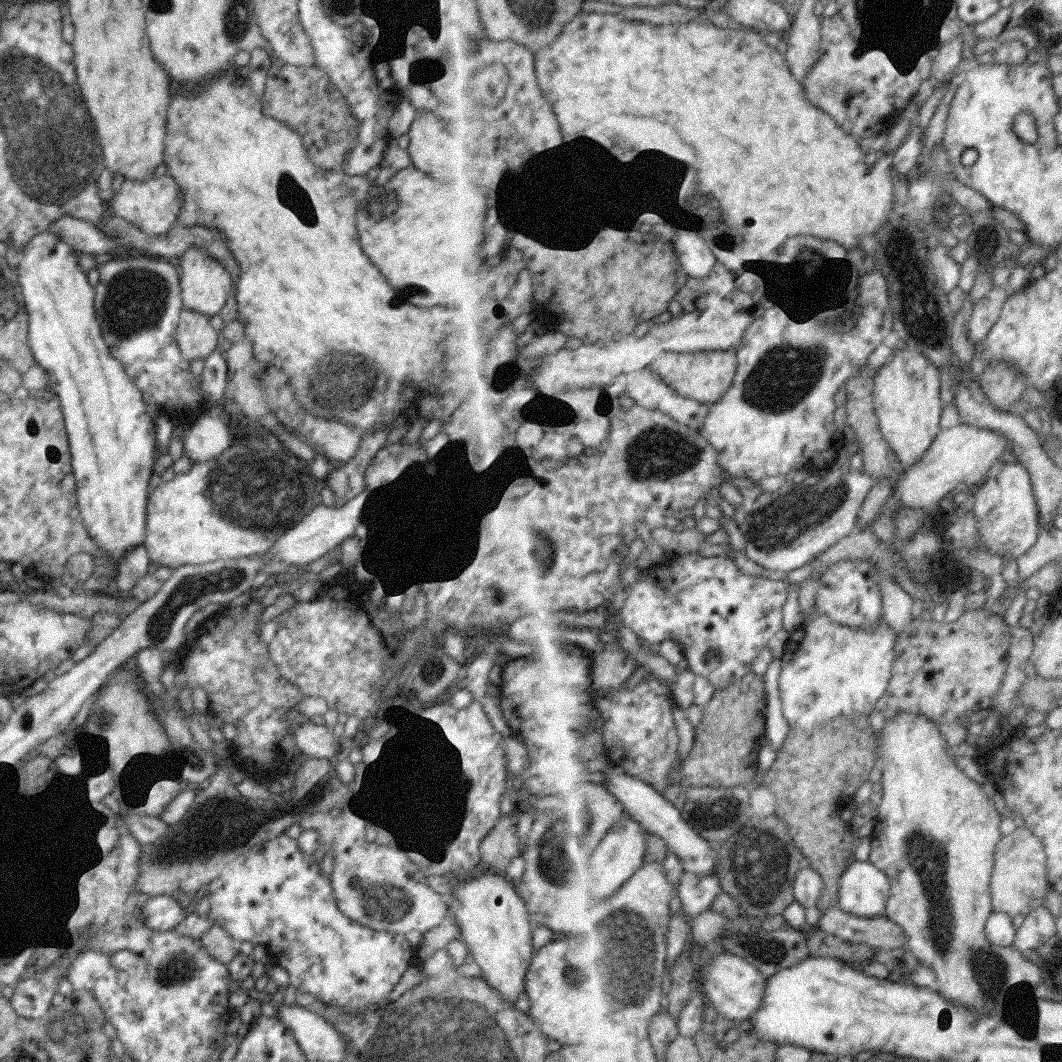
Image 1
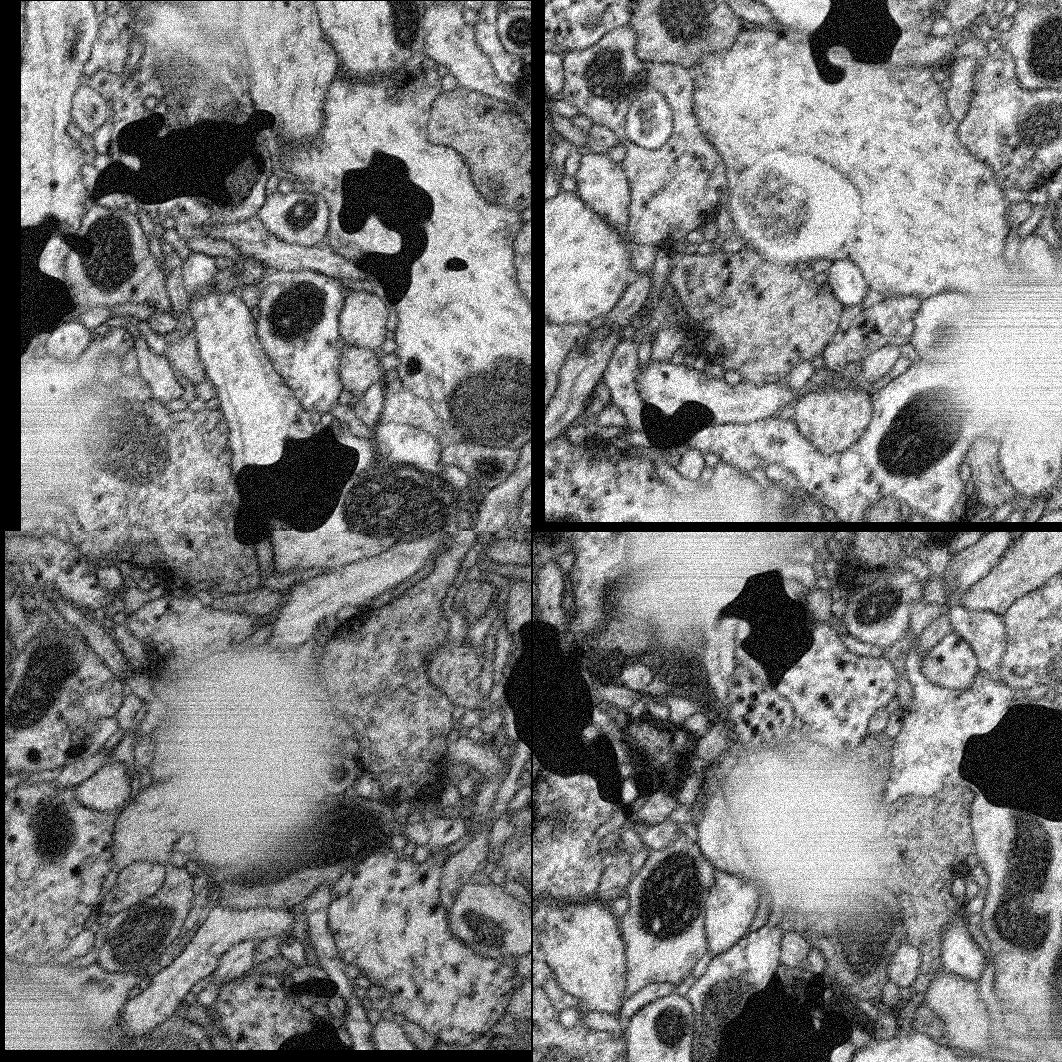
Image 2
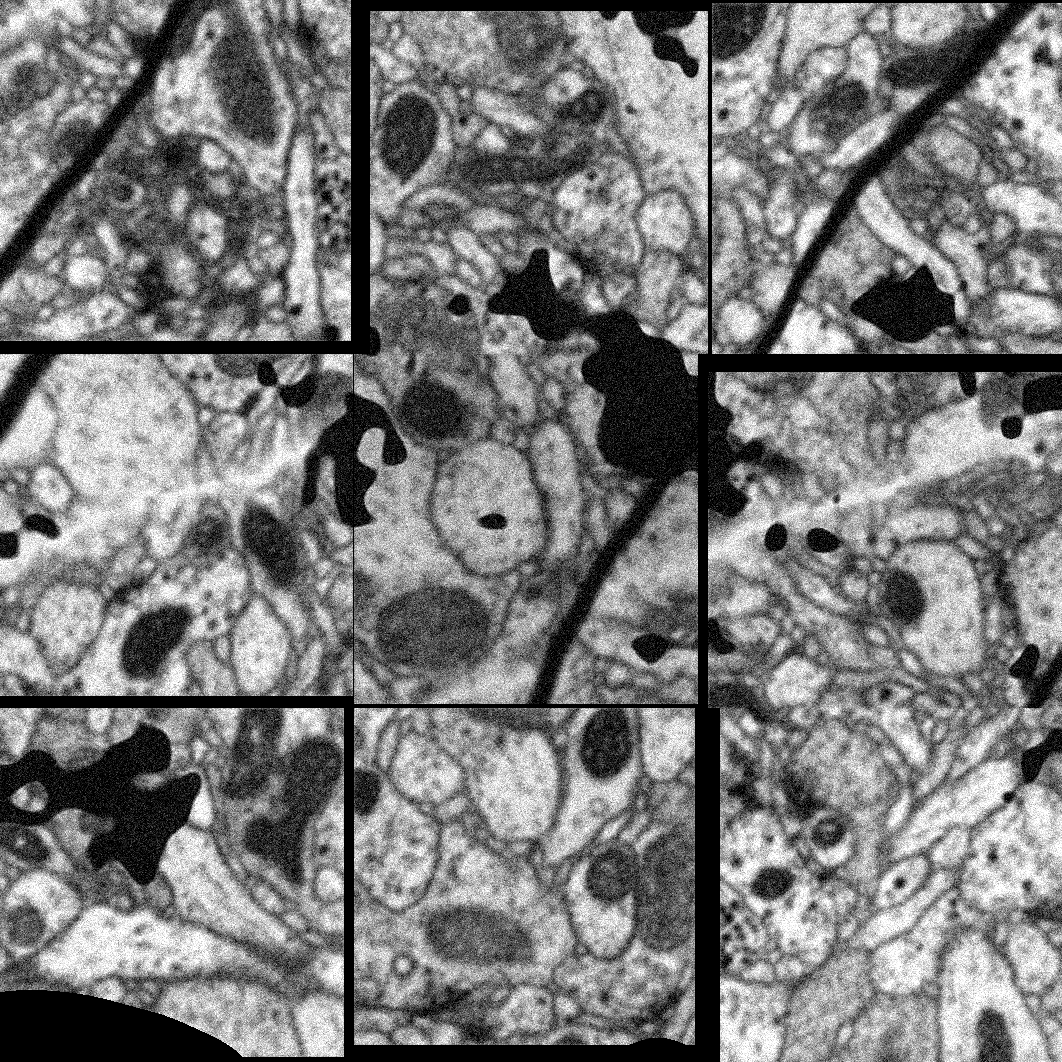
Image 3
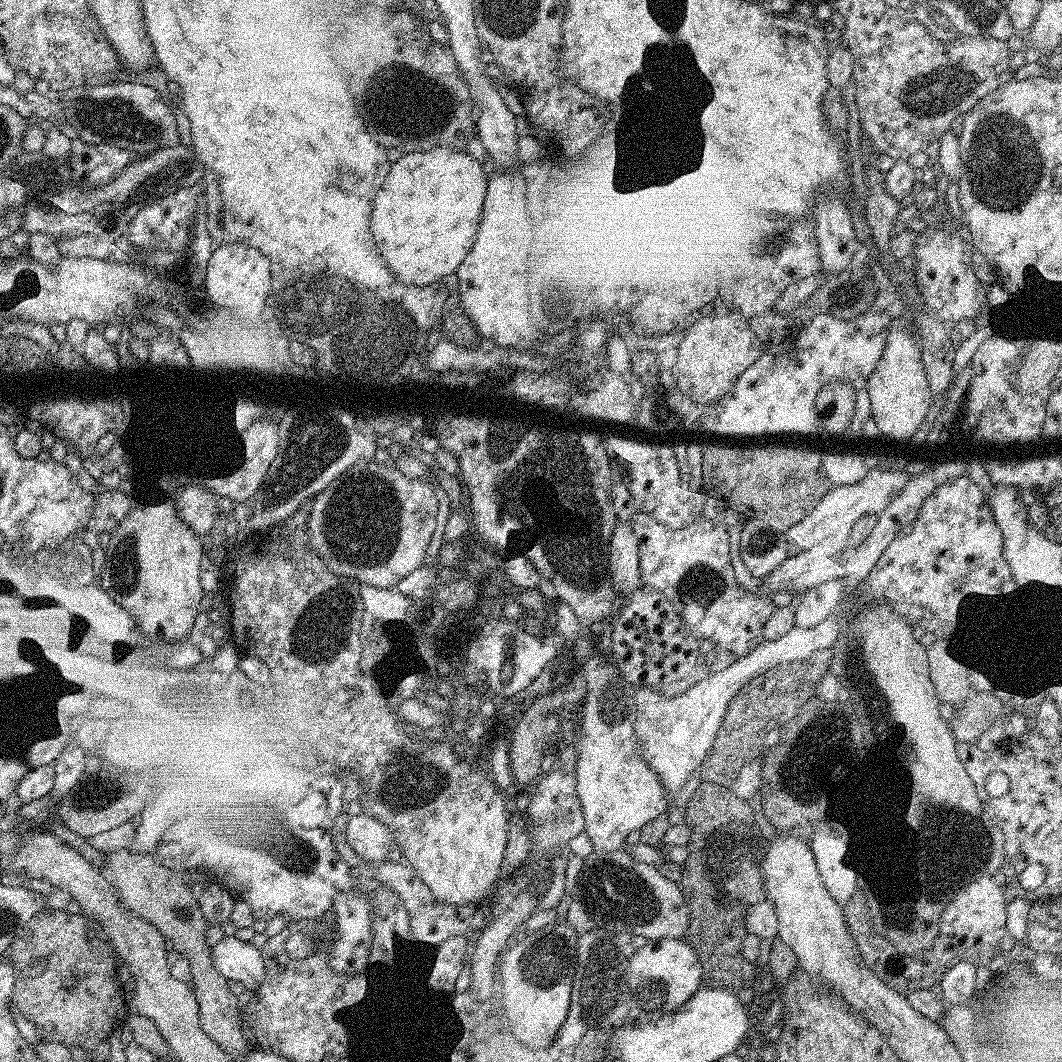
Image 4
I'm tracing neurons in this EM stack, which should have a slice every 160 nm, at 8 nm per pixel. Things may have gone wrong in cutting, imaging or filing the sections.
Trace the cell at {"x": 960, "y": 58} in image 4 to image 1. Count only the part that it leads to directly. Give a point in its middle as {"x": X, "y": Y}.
{"x": 864, "y": 90}

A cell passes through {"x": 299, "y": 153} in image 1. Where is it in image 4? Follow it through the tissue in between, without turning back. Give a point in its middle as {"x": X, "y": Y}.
{"x": 248, "y": 39}

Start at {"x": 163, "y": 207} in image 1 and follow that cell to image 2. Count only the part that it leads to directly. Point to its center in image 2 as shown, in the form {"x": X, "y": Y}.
{"x": 303, "y": 219}

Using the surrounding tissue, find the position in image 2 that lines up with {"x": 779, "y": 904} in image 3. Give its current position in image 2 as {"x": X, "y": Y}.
{"x": 811, "y": 685}

